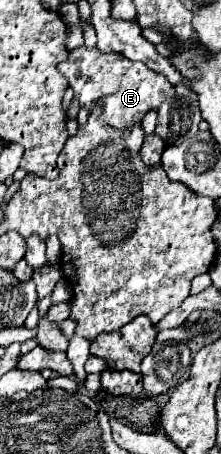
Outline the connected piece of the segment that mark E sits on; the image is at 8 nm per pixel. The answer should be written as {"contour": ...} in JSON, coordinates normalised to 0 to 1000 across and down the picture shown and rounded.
{"contour":[[[376,97],[312,110],[303,128],[267,137],[258,150],[303,172],[312,194],[330,198],[330,220],[403,247],[421,247],[457,225],[457,264],[493,278],[520,278],[529,286],[575,286],[584,278],[629,273],[665,247],[710,242],[747,216],[783,211],[792,198],[747,167],[701,163],[656,141],[548,128],[548,119],[511,115],[457,119],[439,101],[394,106]]]}

